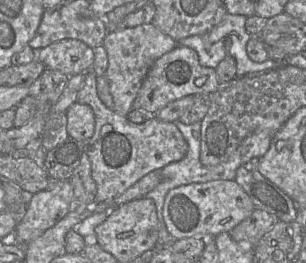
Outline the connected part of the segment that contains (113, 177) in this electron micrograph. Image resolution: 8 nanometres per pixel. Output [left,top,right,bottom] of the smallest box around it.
[77,71,188,202]

